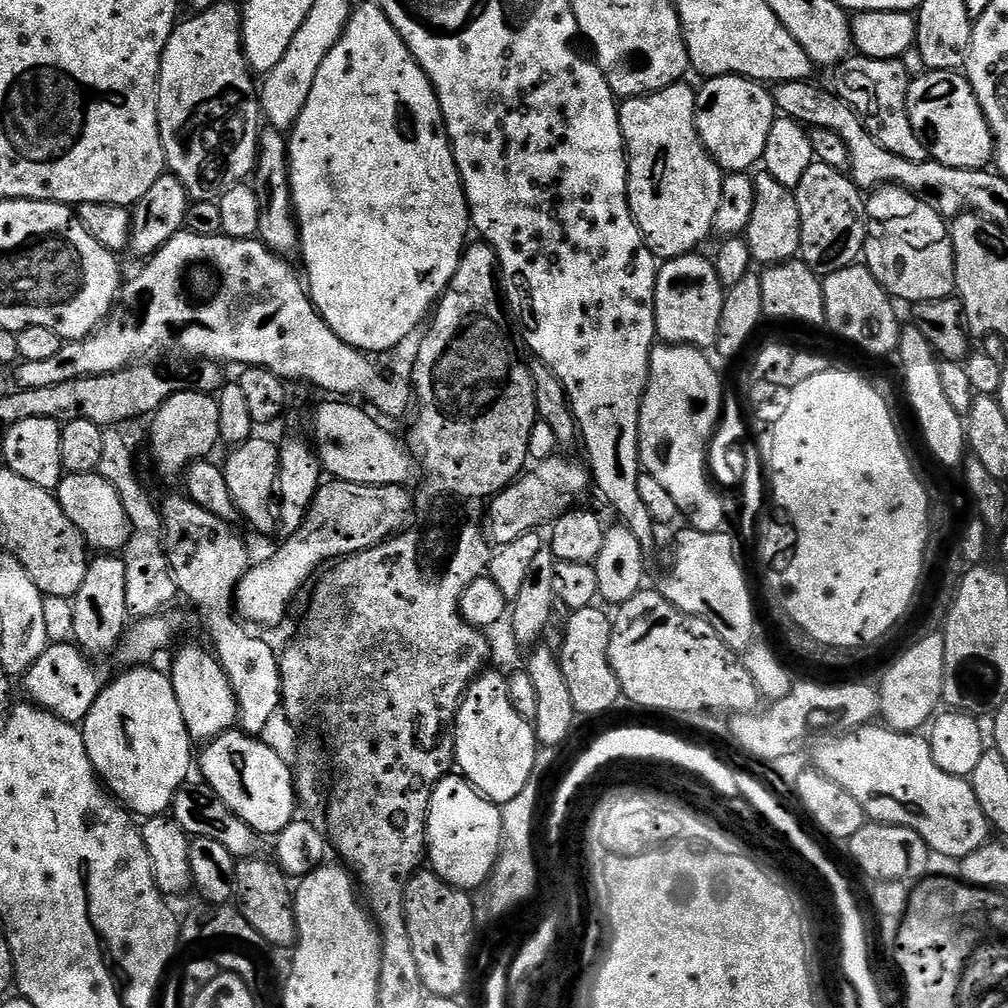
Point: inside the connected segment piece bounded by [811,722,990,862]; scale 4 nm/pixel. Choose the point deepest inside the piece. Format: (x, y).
(893, 776)

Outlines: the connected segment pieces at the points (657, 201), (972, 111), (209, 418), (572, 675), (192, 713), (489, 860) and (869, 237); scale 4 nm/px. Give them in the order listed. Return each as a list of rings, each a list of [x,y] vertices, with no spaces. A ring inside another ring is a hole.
[[[688,82],[671,84],[648,96],[633,96],[619,105],[620,129],[628,158],[628,205],[644,236],[644,244],[657,261],[673,260],[695,253],[707,236],[713,235],[714,214],[722,199],[725,173],[706,151],[696,129],[696,94]]]
[[[928,70],[923,76],[915,77],[908,85],[908,117],[910,126],[914,126],[914,130],[920,135],[921,140],[927,144],[929,157],[939,164],[945,164],[951,168],[984,170],[993,163],[992,131],[967,75],[961,74],[959,71],[933,72]]]
[[[184,391],[176,392],[165,402],[151,419],[152,456],[158,461],[159,474],[168,479],[179,479],[196,460],[205,459],[212,454],[214,446],[219,445],[220,431],[217,399],[209,393]]]
[[[593,606],[572,612],[564,628],[564,641],[558,647],[560,669],[570,689],[570,699],[581,717],[600,716],[622,700],[620,683],[608,657],[612,620],[603,610],[603,607]]]
[[[207,647],[204,648],[182,649],[173,658],[170,669],[174,694],[182,710],[182,722],[186,722],[186,730],[196,742],[207,742],[223,732],[231,732],[238,724],[234,690],[219,660]]]
[[[459,774],[443,776],[432,790],[428,807],[428,843],[426,860],[431,871],[437,872],[447,884],[465,890],[480,888],[494,870],[496,860],[500,856],[500,846],[504,843],[502,834],[502,808],[493,800],[487,800],[470,781]]]
[[[899,186],[877,188],[867,197],[862,260],[897,301],[921,304],[952,296],[956,291],[956,255],[945,217],[939,216],[927,200]]]

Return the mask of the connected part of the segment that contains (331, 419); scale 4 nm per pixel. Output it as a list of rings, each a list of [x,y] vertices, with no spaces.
[[[329,399],[329,404],[320,404],[316,408],[316,413],[312,416],[312,436],[311,443],[314,445],[316,457],[320,460],[321,469],[331,479],[345,480],[355,484],[398,484],[401,486],[411,485],[411,480],[415,481],[418,476],[418,465],[412,458],[412,453],[408,451],[405,441],[396,436],[391,436],[378,421],[371,411],[363,412],[360,408],[355,408],[355,403],[341,402],[339,399]]]

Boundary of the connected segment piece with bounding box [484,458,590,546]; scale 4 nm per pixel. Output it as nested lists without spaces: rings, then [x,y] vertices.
[[[541,460],[536,469],[525,471],[515,484],[505,488],[503,492],[492,497],[486,508],[484,535],[489,545],[499,546],[506,542],[514,542],[514,538],[522,538],[522,534],[540,530],[553,518],[564,515],[573,507],[576,496],[590,488],[590,472],[583,463],[576,460]]]

